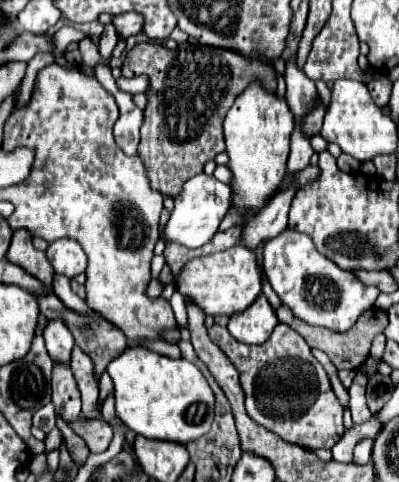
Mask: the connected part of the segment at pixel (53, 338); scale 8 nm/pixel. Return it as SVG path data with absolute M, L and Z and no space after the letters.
M49 321L49 325L43 331L47 351L55 363L71 363L71 351L73 351L73 335L61 321Z

